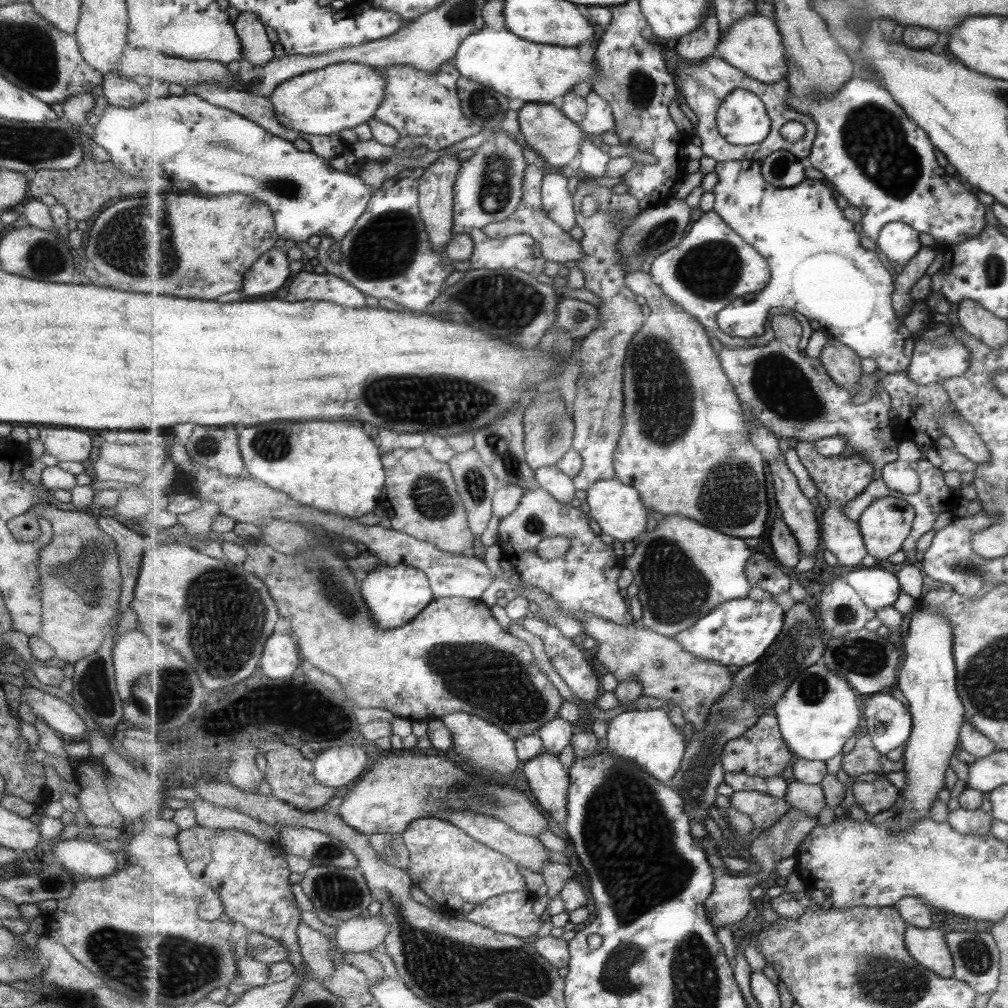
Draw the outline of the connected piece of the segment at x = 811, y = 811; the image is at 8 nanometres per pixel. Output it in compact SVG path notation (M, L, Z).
M800 781L791 783L785 800L792 808L804 811L811 817L818 817L821 810L827 806L825 792L821 785L807 785Z

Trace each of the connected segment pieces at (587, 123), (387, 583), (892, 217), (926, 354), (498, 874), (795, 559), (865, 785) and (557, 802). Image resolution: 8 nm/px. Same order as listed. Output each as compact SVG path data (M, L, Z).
M593 90L586 96L588 113L581 124L586 135L598 136L607 130L616 130L616 117L612 105Z
M406 564L394 567L379 566L367 578L363 578L360 585L372 620L376 621L379 628L399 628L409 624L435 599L426 572Z
M858 74L854 76L835 97L809 97L809 99L801 99L795 97L791 90L787 93L788 103L797 110L800 110L802 113L811 115L817 123L818 133L812 146L812 153L809 157L811 166L820 170L825 178L828 180L828 183L833 187L837 194L841 194L851 206L856 206L857 208L866 208L864 217L862 218L859 228L862 231L862 234L866 235L869 239L874 240L876 246L880 237L880 232L885 225L888 225L892 222L904 222L910 224L913 228L916 228L919 232L925 232L930 234L937 242L946 249L952 245L960 243L962 240L967 240L972 236L978 235L979 231L983 231L983 212L985 212L985 207L983 204L977 202L977 198L967 192L957 180L953 180L953 173L949 167L941 167L937 164L935 159L935 149L936 146L933 144L932 138L929 136L929 133L921 128L909 115L908 112L889 94L889 90L885 90L879 84L877 80L867 80L862 75Z
M922 328L915 334L917 343L908 367L910 379L924 387L943 384L945 379L965 374L972 360L969 350L951 335L941 335L931 339L933 343L923 343L921 335L924 331Z
M440 817L421 818L413 821L402 834L403 840L411 854L412 865L409 874L415 886L424 890L435 902L439 903L447 912L455 912L463 908L466 902L484 903L493 897L525 889L525 878L517 870L517 863L509 857L497 852L488 845L477 842L464 832L462 828L443 820Z
M777 516L771 528L768 540L776 558L788 569L793 569L801 562L802 552L799 541L787 526L782 516Z
M877 774L878 778L872 782L856 782L853 784L854 797L856 803L859 804L869 817L879 814L879 812L885 812L885 810L891 810L895 806L896 802L902 798L902 790L895 788L889 780L887 780L886 774Z
M544 750L524 766L528 785L542 808L558 823L566 826L569 812L570 770L565 768L556 753Z

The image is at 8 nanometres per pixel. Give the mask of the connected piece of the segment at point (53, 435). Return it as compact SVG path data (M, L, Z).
M41 428L38 435L44 452L58 461L87 462L91 448L89 434L71 428Z

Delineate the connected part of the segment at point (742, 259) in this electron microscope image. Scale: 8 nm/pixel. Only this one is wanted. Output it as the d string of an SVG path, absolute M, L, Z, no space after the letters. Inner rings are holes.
M707 211L689 229L685 238L671 250L665 251L651 263L652 279L661 286L665 295L697 318L705 326L710 337L718 338L724 347L750 348L768 346L775 338L773 328L765 330L763 336L737 338L725 334L718 324L718 316L741 297L761 293L772 281L772 268L769 261L744 237L731 228L720 213Z

